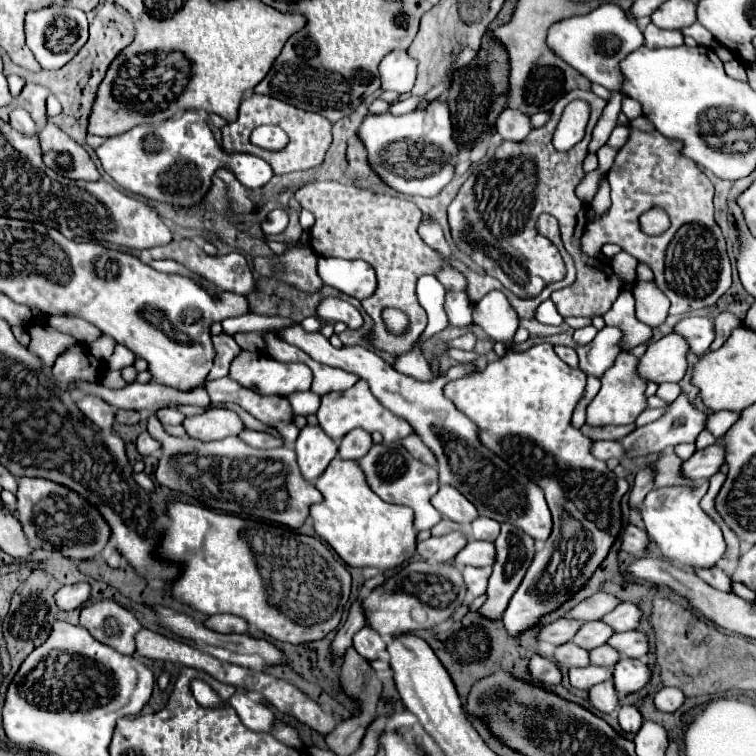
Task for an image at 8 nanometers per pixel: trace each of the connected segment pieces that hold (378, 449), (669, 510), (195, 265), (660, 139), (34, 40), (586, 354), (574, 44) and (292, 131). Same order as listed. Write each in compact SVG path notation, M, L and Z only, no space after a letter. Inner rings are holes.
M373 443L373 447L369 449L369 453L365 457L361 457L359 467L363 469L369 487L387 503L397 503L397 505L407 505L413 509L415 513L415 529L423 531L423 529L431 529L435 523L441 521L441 515L437 513L437 509L429 503L429 499L439 491L439 475L435 467L429 467L421 461L417 461L415 457L411 457L409 451L405 451L405 447L401 443Z
M709 481L697 483L693 487L673 485L653 489L641 503L641 517L645 521L647 535L657 543L661 555L673 563L691 569L709 569L725 553L725 541L721 527L701 509L701 499L709 489Z
M183 239L183 241L171 241L169 245L163 245L163 247L149 249L149 255L151 255L151 259L173 259L173 261L185 265L191 273L195 273L201 279L205 279L207 283L213 283L221 291L233 291L237 295L249 295L253 291L253 287L255 287L255 281L253 281L253 275L249 271L249 265L247 265L247 261L245 261L245 257L241 253L229 253L229 255L223 255L223 257L217 257L217 255L211 257L197 243L193 243L189 239Z
M627 125L629 139L627 143L617 151L617 157L607 171L607 181L611 185L611 209L591 221L585 229L585 235L581 237L581 251L589 257L599 257L599 251L605 243L615 243L622 250L629 252L637 261L647 263L655 273L657 287L669 297L671 309L669 315L681 315L695 309L711 307L717 303L717 299L731 287L731 263L725 251L725 239L721 235L721 229L717 227L713 219L713 185L705 177L705 173L697 167L695 161L689 161L681 153L681 141L673 141L663 137L661 133L643 133L635 129L633 125ZM663 207L671 219L669 231L665 231L659 237L649 237L639 229L639 215L653 209Z
M45 7L25 17L25 35L27 47L33 51L35 59L43 69L61 69L69 63L79 49L87 43L87 17L79 9L63 9L63 7Z
M603 327L585 347L577 347L579 369L587 375L601 377L623 351L623 333L617 327Z
M603 3L587 15L569 17L569 19L555 23L549 29L547 45L549 45L549 49L553 49L553 53L557 53L557 57L565 59L567 65L571 65L579 73L583 73L583 77L587 77L589 81L599 83L611 91L619 91L619 85L621 85L619 61L643 45L643 33L637 27L637 23L633 19L629 19L627 13L619 5ZM605 35L615 35L615 39L617 39L615 57L601 57L597 51L597 39L605 37Z
M257 93L247 97L241 103L237 121L227 123L221 129L221 132L222 146L225 147L227 153L241 151L241 153L257 155L261 159L267 159L267 163L271 165L271 169L275 173L283 173L283 175L293 173L293 171L305 171L305 169L317 167L323 161L325 151L331 145L331 123L325 117L321 117L317 113L301 111L301 109L297 109L293 105L287 105L287 103L279 101L279 99L273 99L273 97L267 97L267 95L257 95ZM259 125L279 125L289 135L289 145L283 151L277 151L277 153L269 153L265 149L259 149L259 147L251 145L249 135Z

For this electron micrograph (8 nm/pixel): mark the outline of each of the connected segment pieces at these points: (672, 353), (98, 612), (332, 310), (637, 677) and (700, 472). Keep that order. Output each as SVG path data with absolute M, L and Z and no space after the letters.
M669 333L659 341L649 343L645 355L639 359L637 375L647 383L677 383L687 371L687 343L677 333Z
M101 599L81 609L81 625L97 641L117 649L123 655L135 653L135 633L141 623L131 611L111 599Z
M329 297L325 299L319 307L317 307L317 315L323 317L325 321L343 321L349 329L359 329L363 327L363 317L361 313L349 305L347 301L341 301L341 299L335 299L335 297Z
M625 659L617 661L613 669L613 685L617 693L635 693L649 681L649 667L637 659Z
M719 443L695 451L687 461L683 461L681 465L681 473L685 479L691 481L701 481L701 479L709 479L711 475L715 475L719 471L719 467L725 461L725 451Z

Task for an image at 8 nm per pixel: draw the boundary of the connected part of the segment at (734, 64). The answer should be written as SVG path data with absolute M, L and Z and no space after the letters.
M739 60L724 63L724 70L730 77L747 82L747 74L744 64Z

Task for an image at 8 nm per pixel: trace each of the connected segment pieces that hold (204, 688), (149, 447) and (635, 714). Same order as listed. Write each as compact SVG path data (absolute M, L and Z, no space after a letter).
M194 679L190 689L196 701L203 707L216 708L224 706L217 693L201 679Z
M147 431L137 439L137 451L139 451L143 457L153 455L157 449L159 449L157 441L153 441L153 437L149 437L149 433L147 433Z
M621 707L619 709L619 725L625 733L637 733L643 725L643 719L641 719L641 713L635 709L635 707Z

